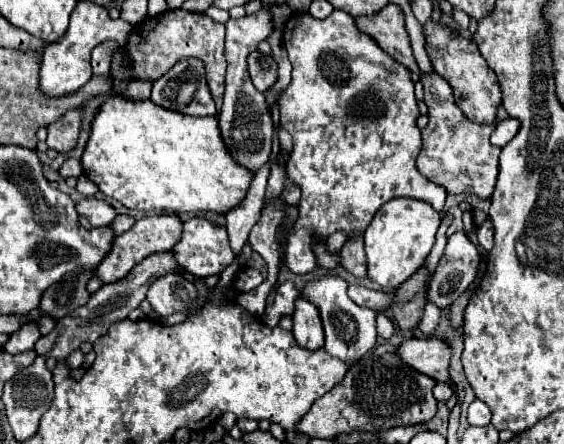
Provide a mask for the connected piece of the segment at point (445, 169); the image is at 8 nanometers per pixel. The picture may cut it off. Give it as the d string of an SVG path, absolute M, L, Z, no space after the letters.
M437 74L421 76L425 88L425 104L428 107L429 124L421 130L423 148L417 156L419 172L431 182L443 186L451 194L467 192L479 198L491 198L495 180L499 174L499 148L489 144L489 136L495 126L475 124L463 116L453 100L451 86Z

